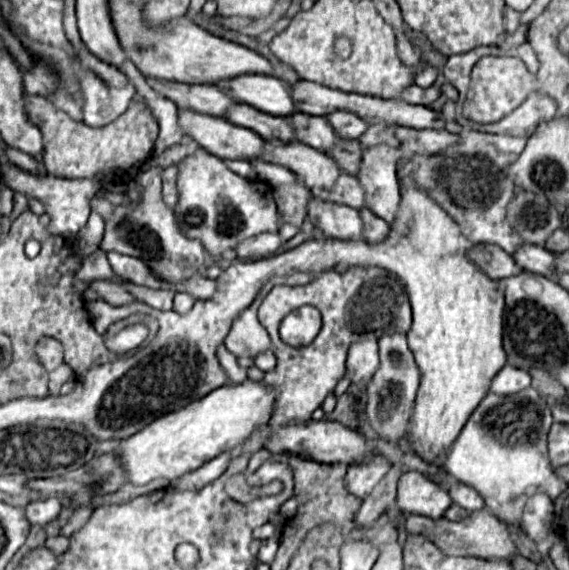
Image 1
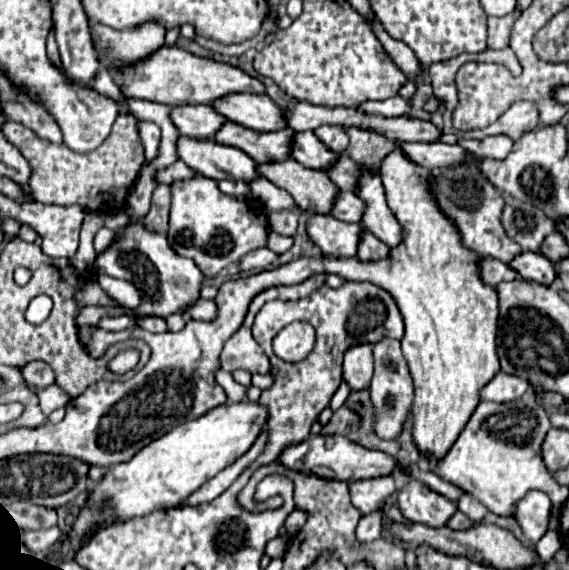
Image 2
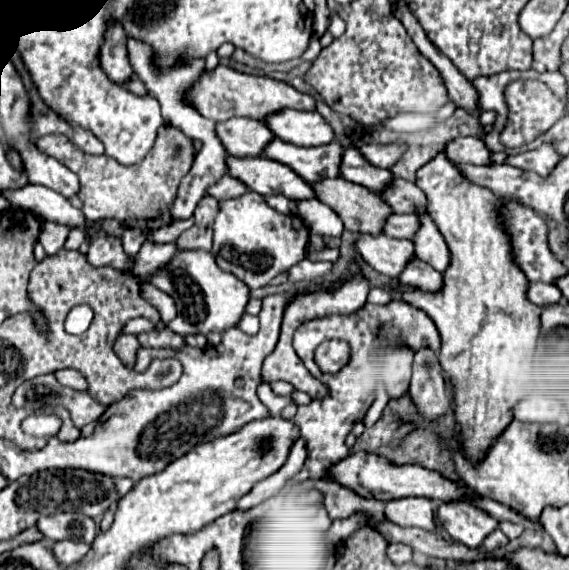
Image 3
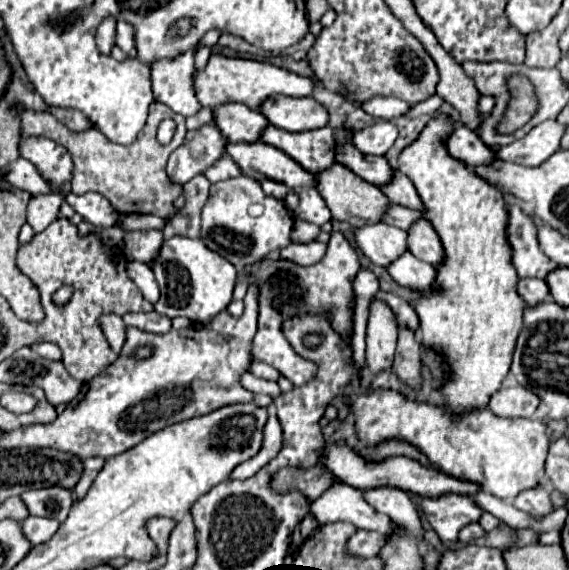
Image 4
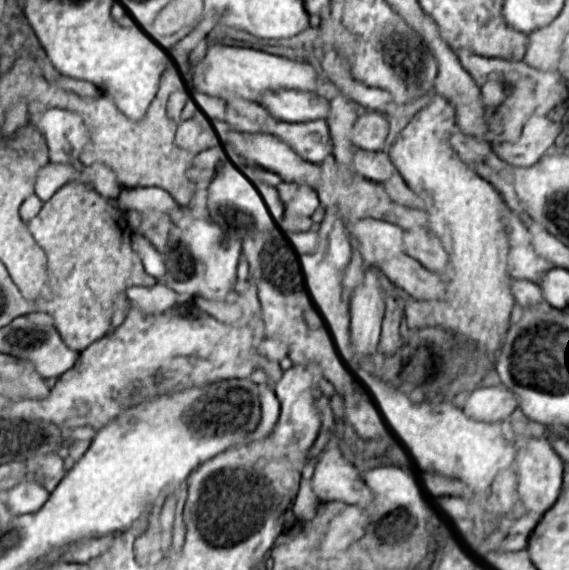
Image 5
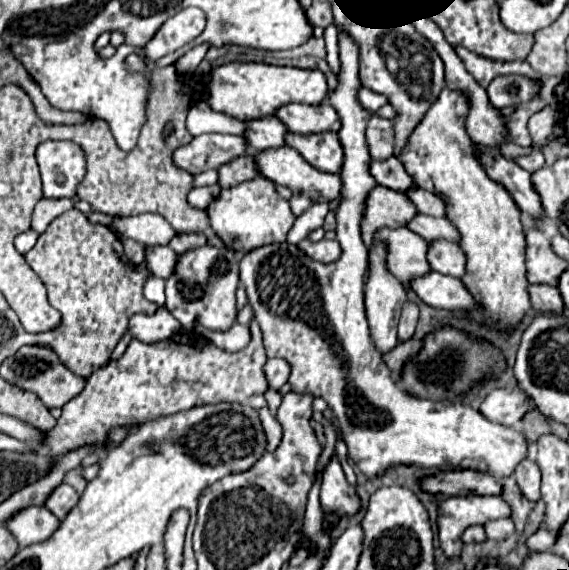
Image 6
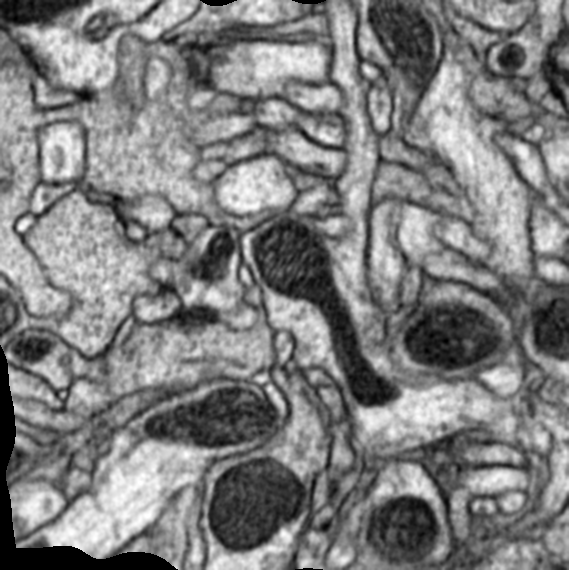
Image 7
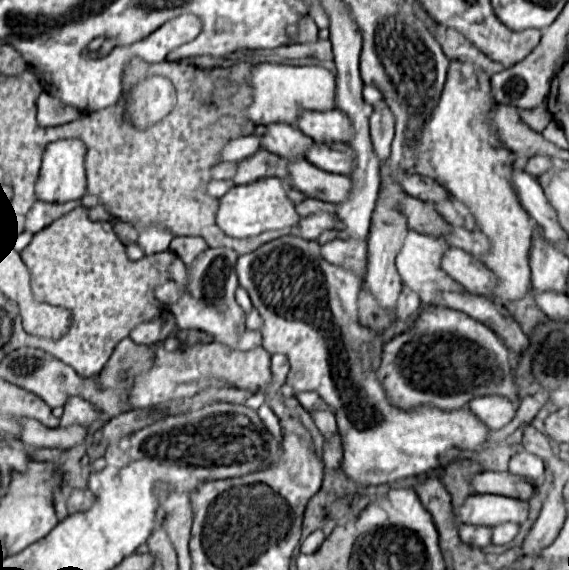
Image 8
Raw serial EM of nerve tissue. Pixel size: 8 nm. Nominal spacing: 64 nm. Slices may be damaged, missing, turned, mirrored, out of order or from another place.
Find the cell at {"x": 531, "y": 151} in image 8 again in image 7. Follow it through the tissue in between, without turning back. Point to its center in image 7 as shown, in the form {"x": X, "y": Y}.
{"x": 493, "y": 94}

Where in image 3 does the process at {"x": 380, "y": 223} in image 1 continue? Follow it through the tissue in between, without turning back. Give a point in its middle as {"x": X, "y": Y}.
{"x": 417, "y": 275}

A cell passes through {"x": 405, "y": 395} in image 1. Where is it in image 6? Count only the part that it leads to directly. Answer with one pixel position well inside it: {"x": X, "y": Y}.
{"x": 410, "y": 313}

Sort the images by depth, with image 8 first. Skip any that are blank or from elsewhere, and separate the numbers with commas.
8, 7, 6, 5, 4, 3, 2, 1

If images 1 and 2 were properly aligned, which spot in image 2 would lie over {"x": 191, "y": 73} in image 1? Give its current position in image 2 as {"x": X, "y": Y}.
{"x": 174, "y": 94}

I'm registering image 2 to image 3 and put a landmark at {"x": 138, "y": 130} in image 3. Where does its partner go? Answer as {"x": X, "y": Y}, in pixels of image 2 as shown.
{"x": 97, "y": 117}

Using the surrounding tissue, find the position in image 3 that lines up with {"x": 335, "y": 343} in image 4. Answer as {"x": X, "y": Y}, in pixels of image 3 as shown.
{"x": 354, "y": 357}

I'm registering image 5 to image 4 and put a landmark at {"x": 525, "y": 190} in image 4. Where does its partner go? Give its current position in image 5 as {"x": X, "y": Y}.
{"x": 516, "y": 189}

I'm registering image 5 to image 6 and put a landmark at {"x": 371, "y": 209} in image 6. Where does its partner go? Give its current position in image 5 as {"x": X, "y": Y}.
{"x": 360, "y": 202}

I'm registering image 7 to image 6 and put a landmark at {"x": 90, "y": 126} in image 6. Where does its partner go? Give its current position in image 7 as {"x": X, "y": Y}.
{"x": 88, "y": 107}

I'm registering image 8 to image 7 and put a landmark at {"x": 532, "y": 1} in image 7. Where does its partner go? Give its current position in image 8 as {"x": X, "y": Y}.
{"x": 536, "y": 32}

